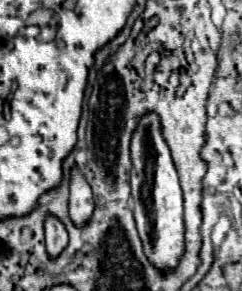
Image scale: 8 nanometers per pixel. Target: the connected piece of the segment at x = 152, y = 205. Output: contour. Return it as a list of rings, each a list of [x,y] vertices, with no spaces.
[[[146,112],[140,116],[136,130],[130,140],[132,158],[132,198],[138,234],[144,244],[148,260],[156,268],[174,268],[184,252],[184,222],[182,222],[182,188],[178,180],[176,166],[168,144],[164,142],[160,116],[156,112]]]

